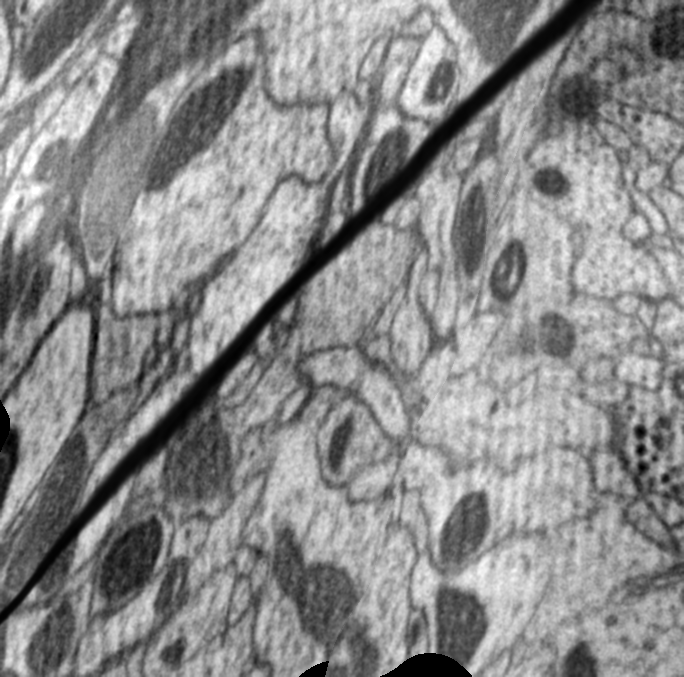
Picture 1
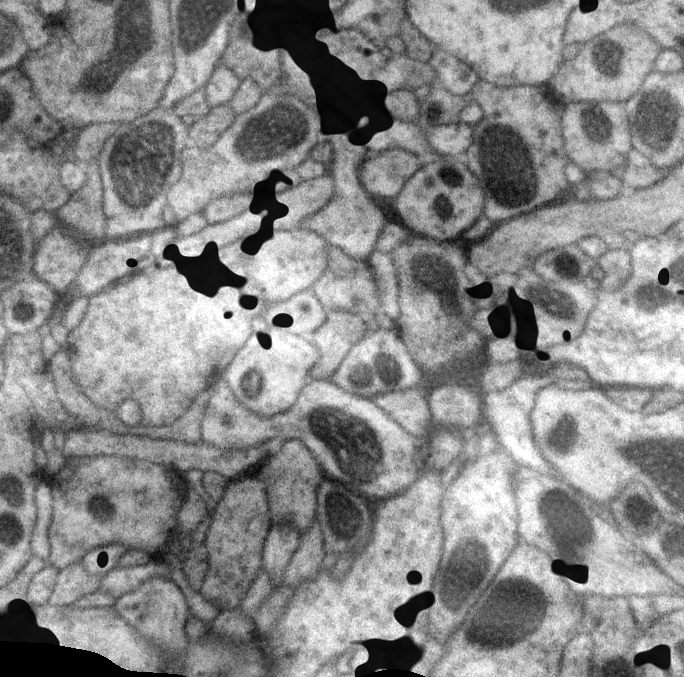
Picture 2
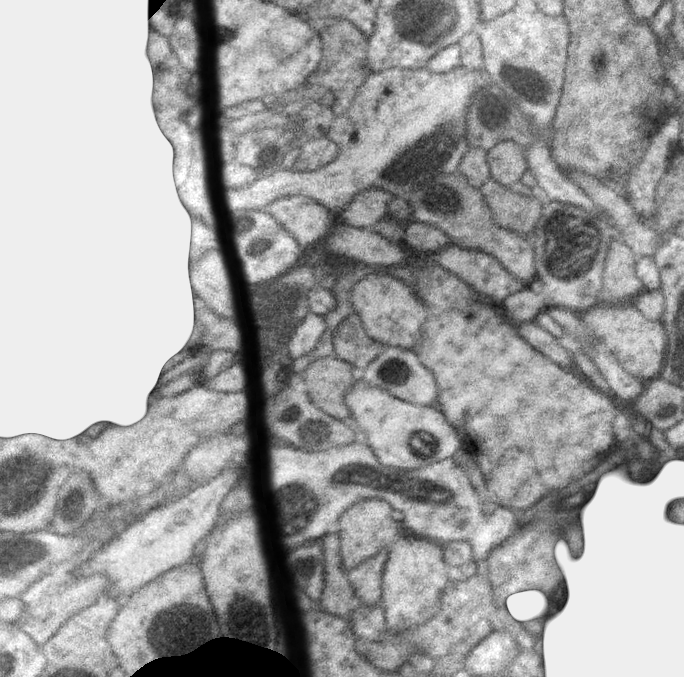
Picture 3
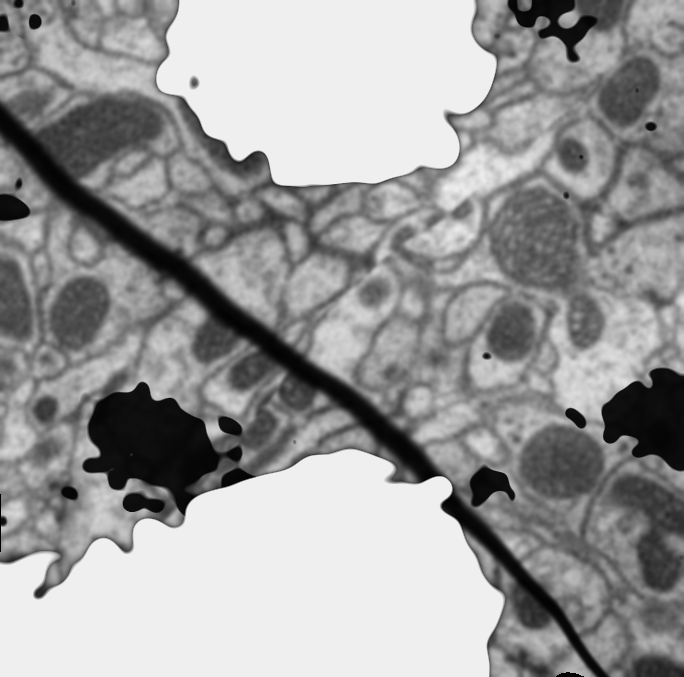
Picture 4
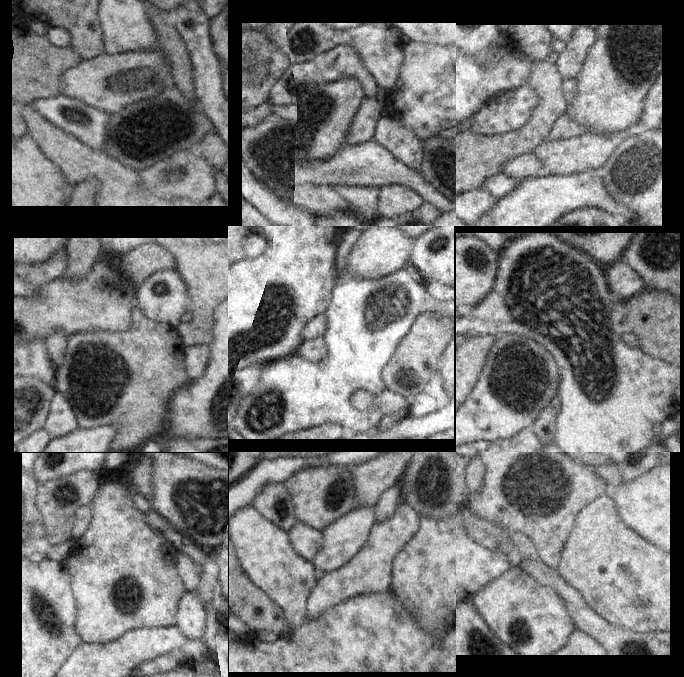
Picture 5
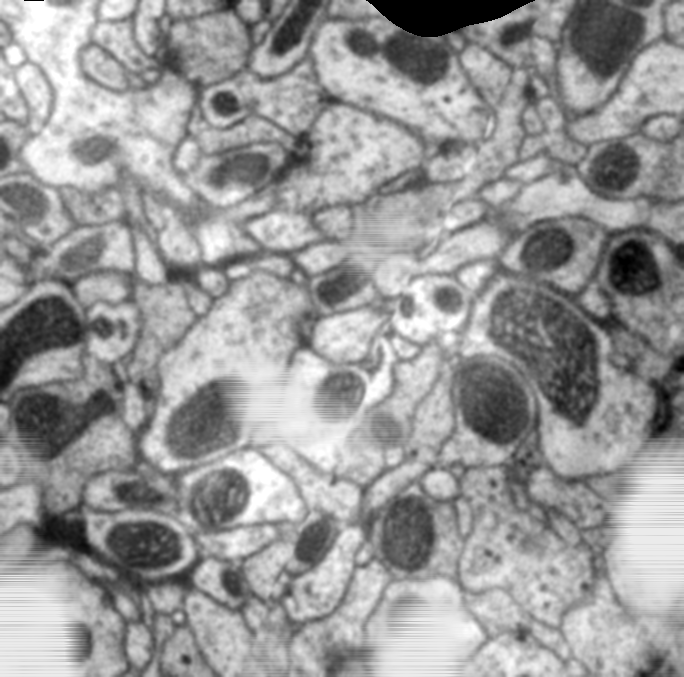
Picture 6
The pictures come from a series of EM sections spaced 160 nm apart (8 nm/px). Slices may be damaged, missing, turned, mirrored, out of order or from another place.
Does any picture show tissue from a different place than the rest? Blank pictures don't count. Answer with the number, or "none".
1

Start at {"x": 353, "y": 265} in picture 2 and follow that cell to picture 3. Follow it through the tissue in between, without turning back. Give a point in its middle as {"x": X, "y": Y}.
{"x": 350, "y": 346}

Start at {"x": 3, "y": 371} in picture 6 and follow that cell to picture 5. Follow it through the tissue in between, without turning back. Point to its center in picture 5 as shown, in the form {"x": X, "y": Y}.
{"x": 105, "y": 300}

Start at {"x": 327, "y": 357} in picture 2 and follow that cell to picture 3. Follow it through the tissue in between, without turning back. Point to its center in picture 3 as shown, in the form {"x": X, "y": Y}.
{"x": 328, "y": 379}

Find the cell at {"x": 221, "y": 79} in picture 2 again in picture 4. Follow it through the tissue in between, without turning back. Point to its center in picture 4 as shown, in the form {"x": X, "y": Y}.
{"x": 149, "y": 185}

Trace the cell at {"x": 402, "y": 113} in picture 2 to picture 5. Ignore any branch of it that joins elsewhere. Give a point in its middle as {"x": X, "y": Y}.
{"x": 394, "y": 200}

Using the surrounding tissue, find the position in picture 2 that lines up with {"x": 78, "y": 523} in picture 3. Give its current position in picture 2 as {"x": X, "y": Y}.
{"x": 626, "y": 507}

